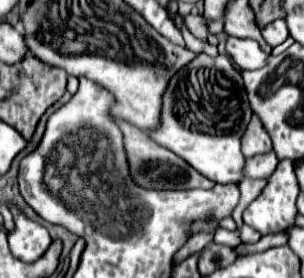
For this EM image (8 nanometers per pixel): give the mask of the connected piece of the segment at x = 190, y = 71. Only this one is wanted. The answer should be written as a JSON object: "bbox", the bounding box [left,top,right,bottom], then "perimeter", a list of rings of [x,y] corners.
{"bbox":[147,53,251,183],"perimeter":[[[199,53],[169,79],[163,95],[161,121],[157,129],[147,131],[147,135],[215,183],[241,181],[241,167],[245,163],[241,133],[251,119],[251,109],[245,101],[243,81],[233,61],[227,55],[209,57]]]}

